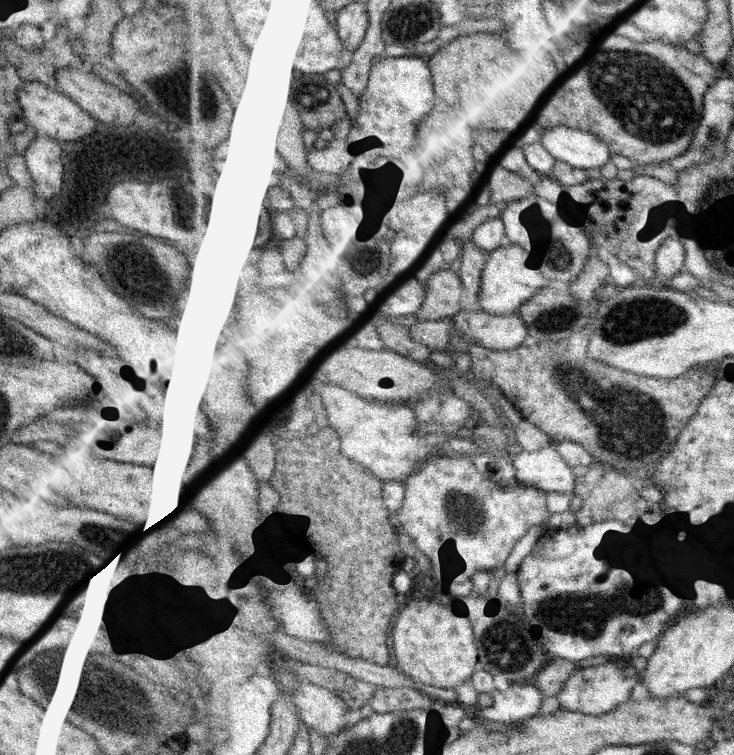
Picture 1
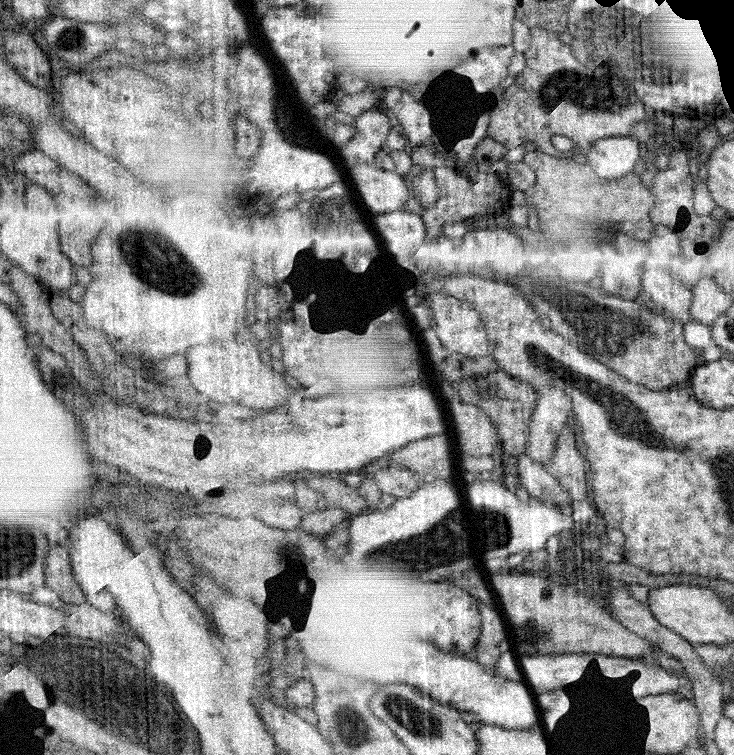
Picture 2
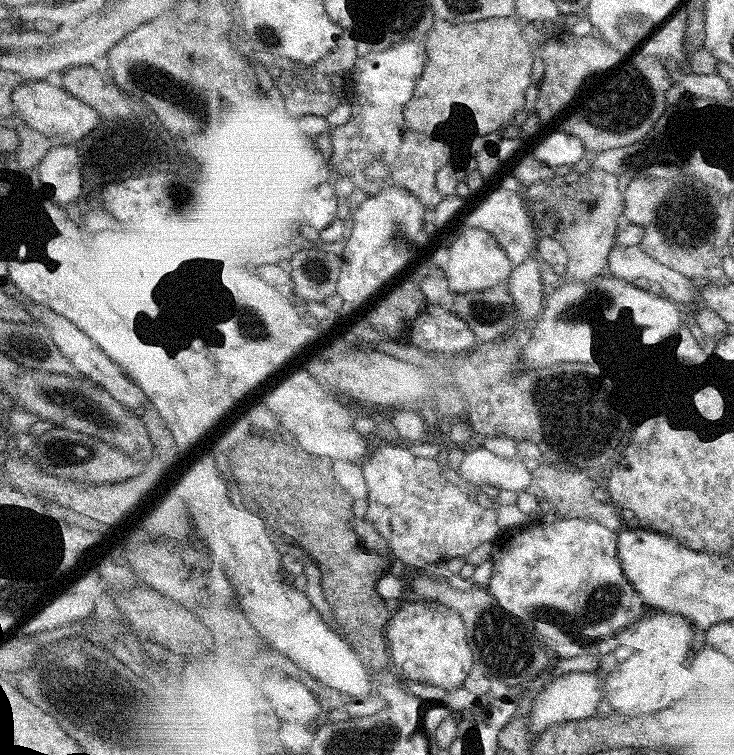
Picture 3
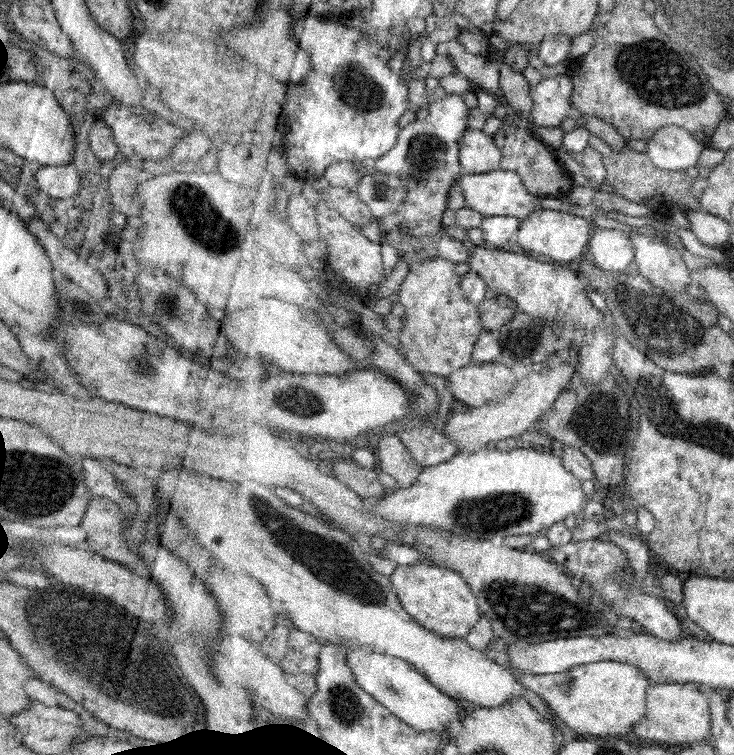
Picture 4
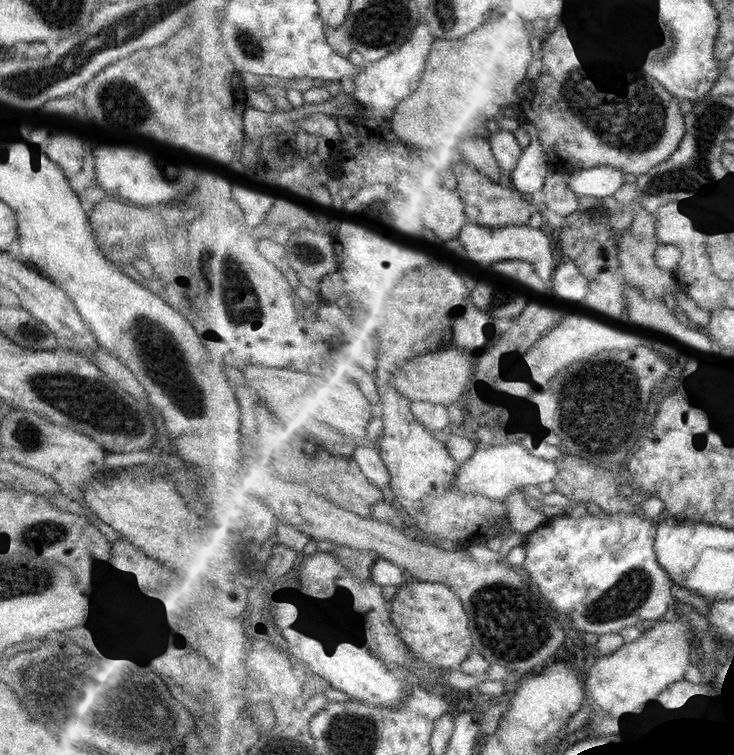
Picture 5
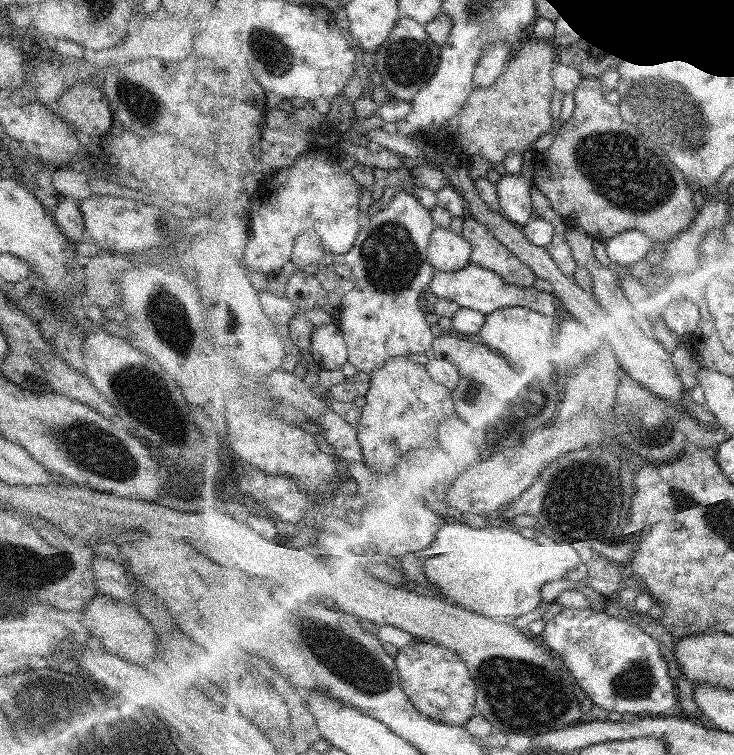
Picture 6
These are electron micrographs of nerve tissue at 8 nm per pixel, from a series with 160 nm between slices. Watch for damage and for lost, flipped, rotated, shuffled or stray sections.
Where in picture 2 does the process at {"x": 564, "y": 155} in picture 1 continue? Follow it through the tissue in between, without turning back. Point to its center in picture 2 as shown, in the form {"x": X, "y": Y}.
{"x": 613, "y": 158}

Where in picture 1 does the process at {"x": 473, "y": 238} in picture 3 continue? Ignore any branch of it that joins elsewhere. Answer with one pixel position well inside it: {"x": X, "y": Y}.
{"x": 513, "y": 274}

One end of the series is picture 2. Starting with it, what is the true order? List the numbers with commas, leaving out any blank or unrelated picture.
2, 4, 6, 5, 3, 1

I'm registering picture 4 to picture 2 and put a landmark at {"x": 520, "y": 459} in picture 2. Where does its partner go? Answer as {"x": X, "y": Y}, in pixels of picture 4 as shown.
{"x": 552, "y": 436}

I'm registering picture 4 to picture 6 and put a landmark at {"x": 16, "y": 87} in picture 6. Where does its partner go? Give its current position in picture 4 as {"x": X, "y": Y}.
{"x": 52, "y": 2}

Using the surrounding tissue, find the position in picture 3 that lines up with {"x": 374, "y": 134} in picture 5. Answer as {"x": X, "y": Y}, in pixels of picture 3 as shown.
{"x": 386, "y": 118}

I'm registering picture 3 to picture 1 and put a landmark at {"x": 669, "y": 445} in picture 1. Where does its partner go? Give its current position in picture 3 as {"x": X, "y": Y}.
{"x": 629, "y": 438}

